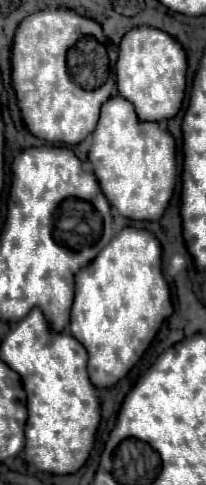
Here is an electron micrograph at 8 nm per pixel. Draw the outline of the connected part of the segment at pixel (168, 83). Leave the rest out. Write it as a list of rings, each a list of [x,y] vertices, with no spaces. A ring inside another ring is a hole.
[[[152,26],[132,28],[120,42],[118,62],[116,62],[116,78],[118,92],[126,100],[130,100],[136,108],[140,120],[162,122],[178,114],[184,100],[186,90],[186,50],[182,44],[164,30]]]

